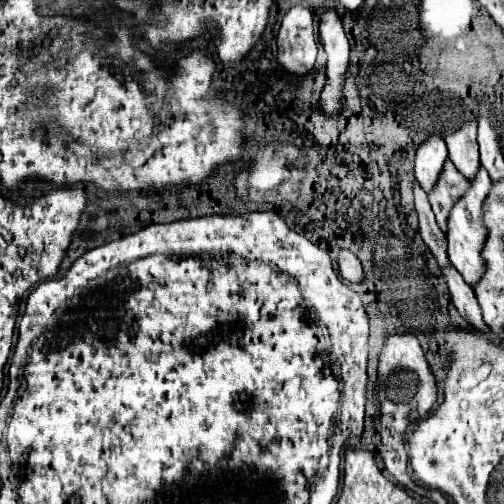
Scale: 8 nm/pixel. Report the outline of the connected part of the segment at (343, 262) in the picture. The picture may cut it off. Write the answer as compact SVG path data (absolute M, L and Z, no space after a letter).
M342 250L342 252L340 252L338 264L340 264L340 274L342 274L348 282L354 282L354 284L364 282L362 264L360 264L360 260L358 260L350 250Z

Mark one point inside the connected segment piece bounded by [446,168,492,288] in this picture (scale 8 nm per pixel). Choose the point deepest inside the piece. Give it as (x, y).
(467, 234)

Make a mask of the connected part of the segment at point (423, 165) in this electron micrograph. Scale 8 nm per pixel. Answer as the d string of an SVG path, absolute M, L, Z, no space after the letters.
M430 136L426 142L420 144L416 152L416 180L420 188L428 194L438 182L438 176L448 160L448 148L440 136Z

